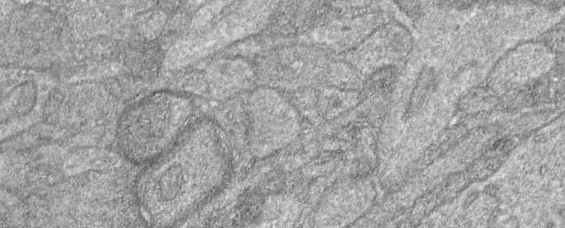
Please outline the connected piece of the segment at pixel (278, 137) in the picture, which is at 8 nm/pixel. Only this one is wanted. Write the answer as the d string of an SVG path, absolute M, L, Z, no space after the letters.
M256 86L247 104L249 119L248 145L255 160L264 159L295 143L303 134L300 111L291 103L289 94L277 89Z

